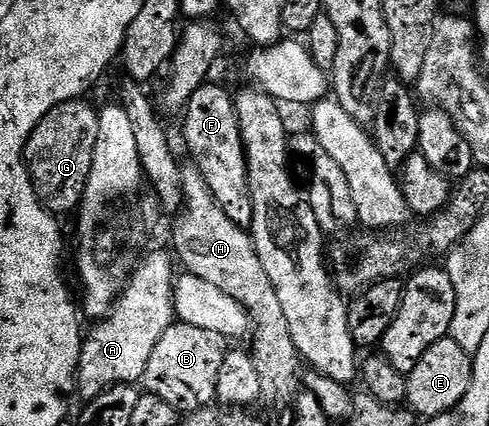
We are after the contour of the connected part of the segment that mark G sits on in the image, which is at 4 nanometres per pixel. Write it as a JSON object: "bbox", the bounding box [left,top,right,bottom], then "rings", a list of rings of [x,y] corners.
{"bbox":[25,99,99,214],"rings":[[[76,99],[53,107],[53,111],[49,111],[49,115],[37,123],[33,135],[28,139],[25,154],[27,170],[31,173],[31,182],[35,185],[39,202],[50,213],[74,214],[82,206],[89,171],[93,171],[98,126],[99,109],[91,106],[87,99]]]}

